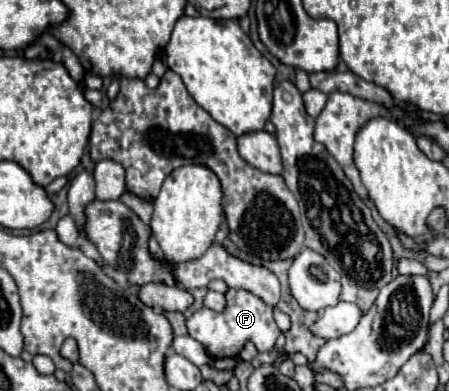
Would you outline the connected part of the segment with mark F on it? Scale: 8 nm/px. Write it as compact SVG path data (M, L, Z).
M228 288L224 296L226 296L226 308L222 312L200 308L186 320L188 336L198 340L208 350L208 356L214 360L238 356L246 342L252 342L258 352L272 350L276 344L276 338L280 336L280 330L272 316L272 306L268 306L256 294L240 288Z

